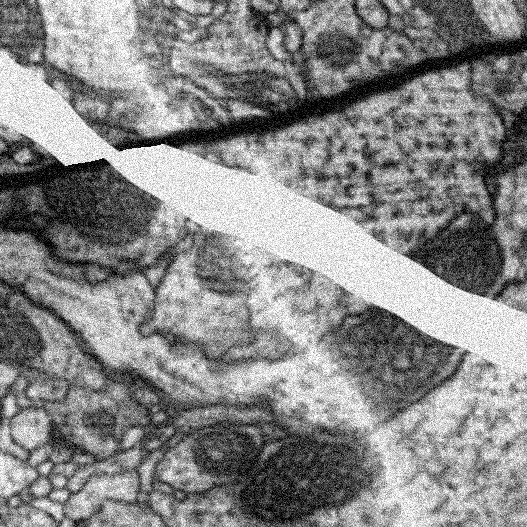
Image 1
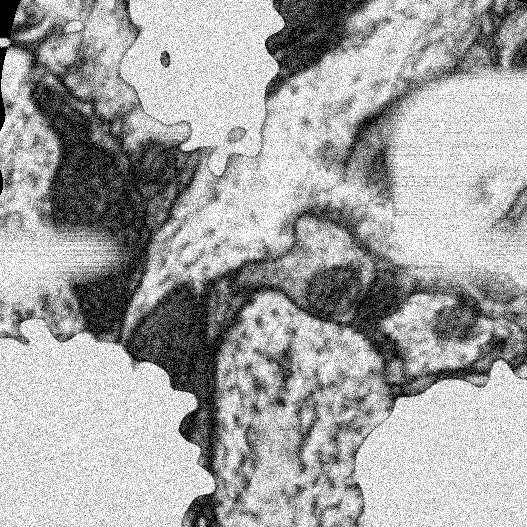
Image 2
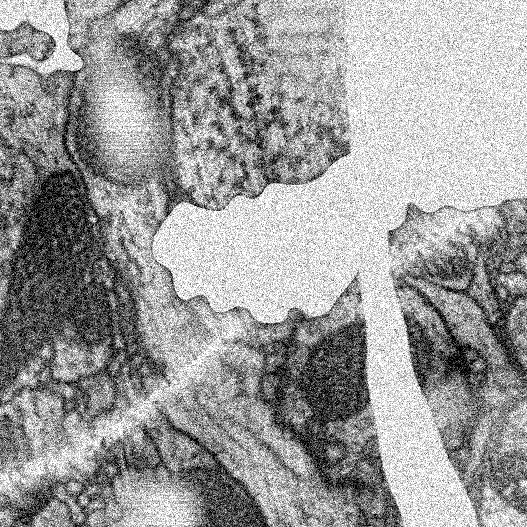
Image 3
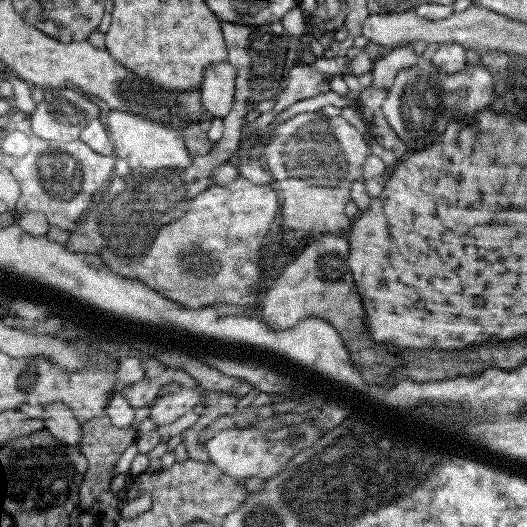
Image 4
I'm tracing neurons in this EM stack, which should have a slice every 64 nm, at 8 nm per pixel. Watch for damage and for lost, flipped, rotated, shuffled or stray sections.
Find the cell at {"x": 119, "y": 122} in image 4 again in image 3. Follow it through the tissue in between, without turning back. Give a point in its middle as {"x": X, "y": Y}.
{"x": 464, "y": 320}

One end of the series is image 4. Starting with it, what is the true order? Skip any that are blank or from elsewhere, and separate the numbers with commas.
4, 2, 3, 1

